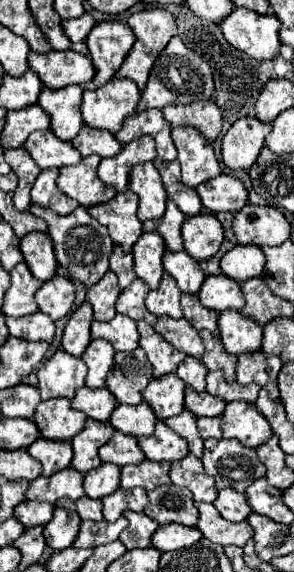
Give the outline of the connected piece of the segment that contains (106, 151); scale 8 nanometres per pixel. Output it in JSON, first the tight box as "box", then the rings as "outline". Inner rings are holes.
{"box":[71,126,121,158],"outline":[[[83,126],[81,132],[75,136],[75,140],[71,142],[81,152],[83,158],[89,154],[99,154],[101,158],[105,158],[121,152],[119,140],[109,130],[97,130],[91,126]]]}

